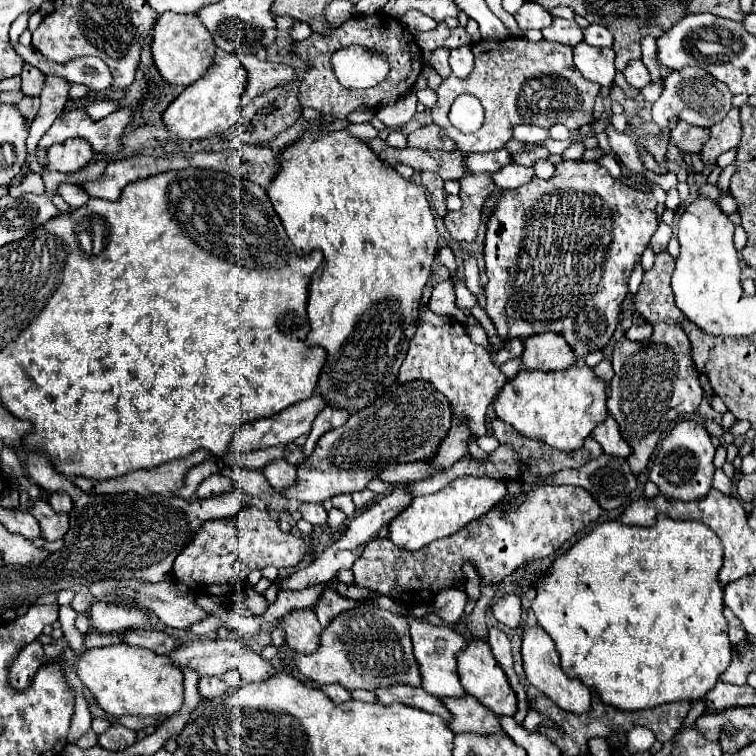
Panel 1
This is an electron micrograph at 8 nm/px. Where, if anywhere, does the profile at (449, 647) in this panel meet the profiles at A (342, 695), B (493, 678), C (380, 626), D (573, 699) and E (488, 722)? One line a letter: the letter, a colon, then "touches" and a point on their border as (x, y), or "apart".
A: apart
B: touches (457, 670)
C: touches (412, 651)
D: apart
E: touches (454, 698)

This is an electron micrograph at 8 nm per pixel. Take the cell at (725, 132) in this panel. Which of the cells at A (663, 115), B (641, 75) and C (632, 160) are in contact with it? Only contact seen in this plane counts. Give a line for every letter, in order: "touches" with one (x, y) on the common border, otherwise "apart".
A: touches (721, 120)
B: apart
C: apart

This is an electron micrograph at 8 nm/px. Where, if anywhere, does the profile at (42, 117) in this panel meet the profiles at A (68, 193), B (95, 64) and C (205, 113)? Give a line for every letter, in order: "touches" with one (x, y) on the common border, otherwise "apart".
A: apart
B: touches (59, 77)
C: apart

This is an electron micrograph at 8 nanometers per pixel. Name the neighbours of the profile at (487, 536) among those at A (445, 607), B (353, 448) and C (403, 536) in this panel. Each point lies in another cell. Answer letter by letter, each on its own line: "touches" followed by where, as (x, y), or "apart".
A: touches (442, 589)
B: apart
C: touches (442, 537)

